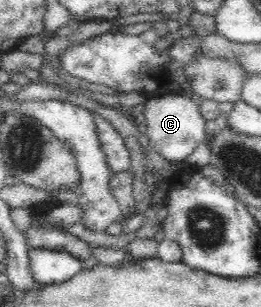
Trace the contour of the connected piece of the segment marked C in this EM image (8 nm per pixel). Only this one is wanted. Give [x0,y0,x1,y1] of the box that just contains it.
[143,94,207,163]

